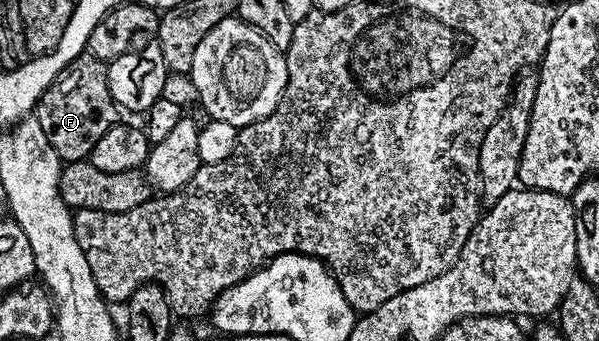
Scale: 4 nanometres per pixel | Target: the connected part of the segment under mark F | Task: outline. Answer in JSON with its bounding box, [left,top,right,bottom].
[38,52,120,163]

